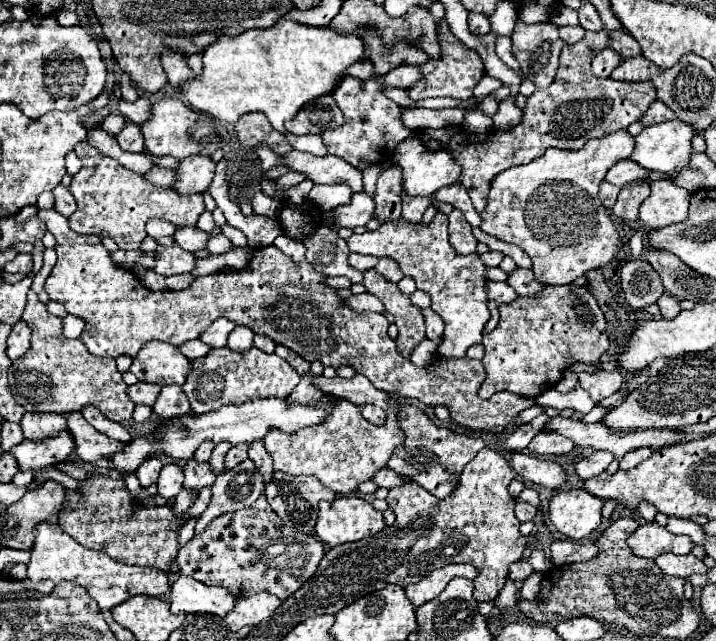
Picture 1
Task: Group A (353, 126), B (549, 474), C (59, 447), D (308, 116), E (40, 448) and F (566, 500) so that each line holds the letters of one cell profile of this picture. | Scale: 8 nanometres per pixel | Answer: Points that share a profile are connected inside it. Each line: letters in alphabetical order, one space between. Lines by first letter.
A
B
C E
D
F

